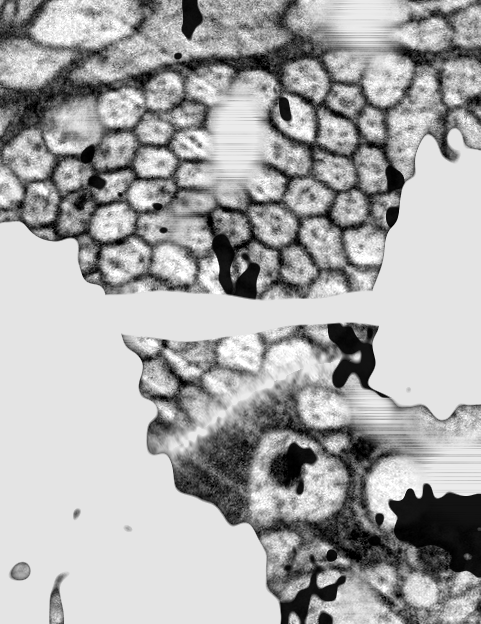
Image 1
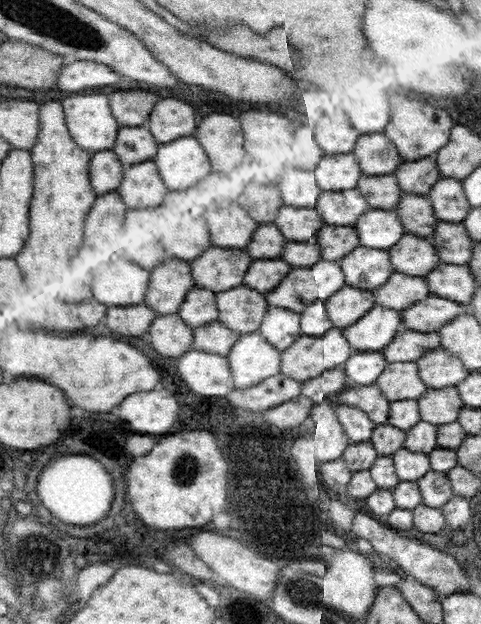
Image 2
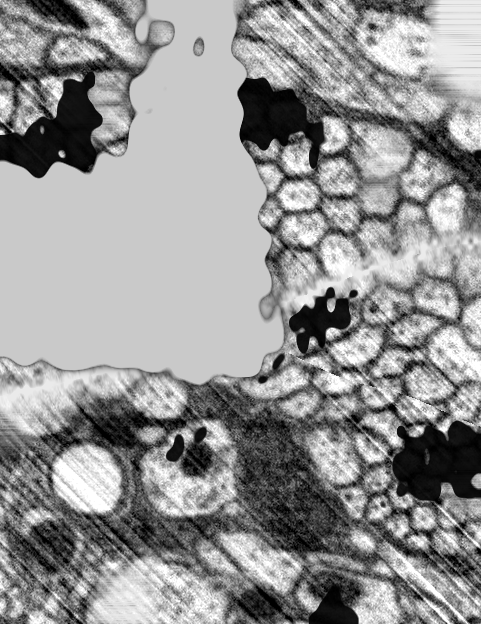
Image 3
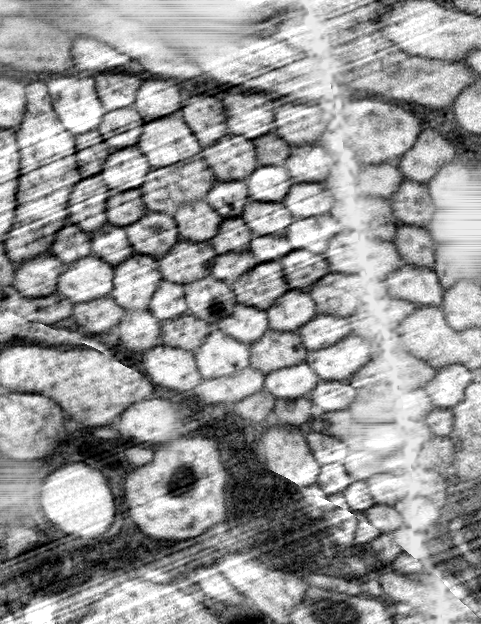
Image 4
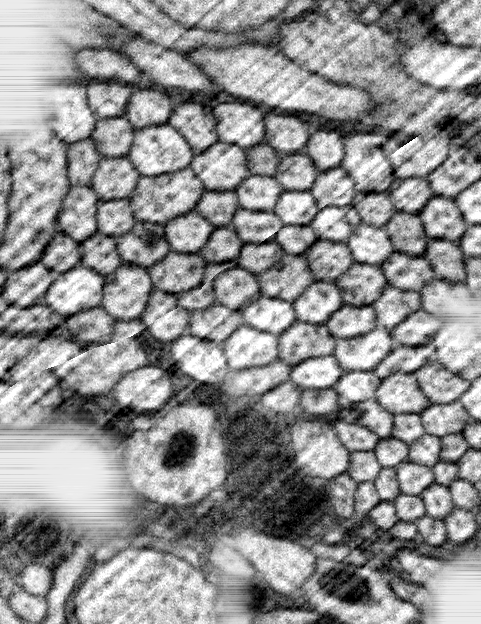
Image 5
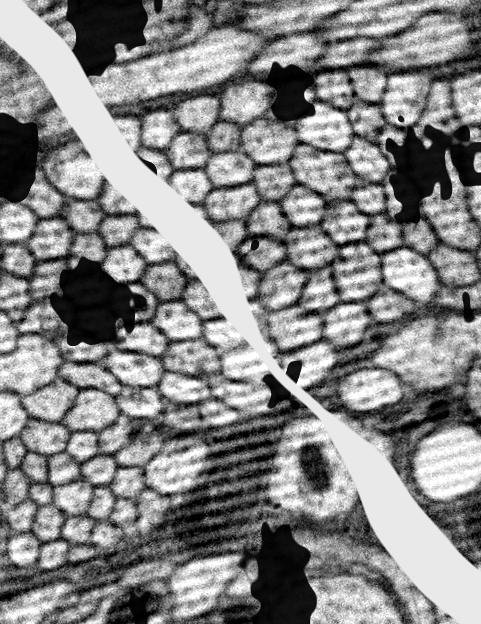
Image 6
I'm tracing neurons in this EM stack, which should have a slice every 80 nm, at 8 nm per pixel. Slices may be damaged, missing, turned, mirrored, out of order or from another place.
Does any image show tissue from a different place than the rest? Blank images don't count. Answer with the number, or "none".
none

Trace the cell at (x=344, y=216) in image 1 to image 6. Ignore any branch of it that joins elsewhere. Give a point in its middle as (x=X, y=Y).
(x=381, y=234)

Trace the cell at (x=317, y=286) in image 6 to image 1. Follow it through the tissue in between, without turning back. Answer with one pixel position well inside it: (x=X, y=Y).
(x=294, y=267)

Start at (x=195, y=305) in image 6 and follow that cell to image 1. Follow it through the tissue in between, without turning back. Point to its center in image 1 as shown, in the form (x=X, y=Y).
(x=194, y=233)

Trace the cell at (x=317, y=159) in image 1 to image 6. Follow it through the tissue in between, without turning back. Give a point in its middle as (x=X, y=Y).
(x=367, y=198)

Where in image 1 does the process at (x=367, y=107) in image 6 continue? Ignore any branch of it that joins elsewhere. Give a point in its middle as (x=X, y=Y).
(x=345, y=100)

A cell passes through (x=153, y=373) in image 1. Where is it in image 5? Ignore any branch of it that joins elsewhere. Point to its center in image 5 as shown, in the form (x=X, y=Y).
(x=323, y=372)

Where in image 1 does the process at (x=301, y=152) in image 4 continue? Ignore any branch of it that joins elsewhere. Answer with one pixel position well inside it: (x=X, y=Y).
(x=156, y=129)

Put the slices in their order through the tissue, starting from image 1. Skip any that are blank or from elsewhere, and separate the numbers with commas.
1, 2, 3, 4, 5, 6

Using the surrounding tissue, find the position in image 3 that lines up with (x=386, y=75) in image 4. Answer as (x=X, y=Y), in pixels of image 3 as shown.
(x=377, y=96)

